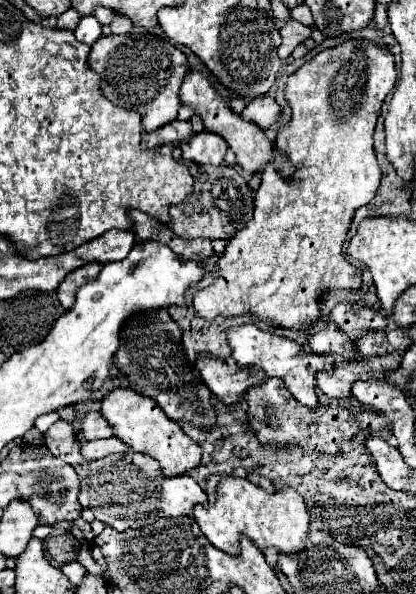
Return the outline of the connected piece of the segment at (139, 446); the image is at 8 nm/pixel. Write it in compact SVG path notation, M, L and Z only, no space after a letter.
M116 388L116 390L108 392L100 404L102 404L100 412L112 426L114 434L124 444L128 444L134 452L144 452L144 454L156 458L160 462L162 474L166 474L166 476L182 474L200 462L202 448L182 432L178 422L174 422L172 418L168 418L162 412L162 408L156 404L156 400L146 398L130 388Z

